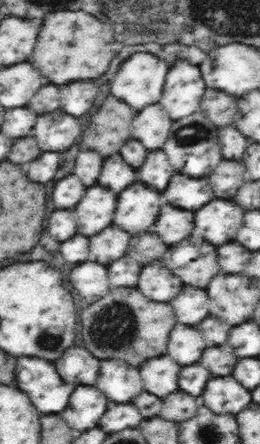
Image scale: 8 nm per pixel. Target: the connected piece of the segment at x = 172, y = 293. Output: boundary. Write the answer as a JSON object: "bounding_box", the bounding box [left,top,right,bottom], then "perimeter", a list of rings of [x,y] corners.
{"bounding_box":[138,261,182,303],"perimeter":[[[154,261],[152,265],[142,269],[138,289],[142,289],[142,293],[146,293],[146,297],[150,297],[150,301],[166,301],[168,303],[180,293],[182,281],[178,277],[170,275],[166,267],[162,267]]]}

